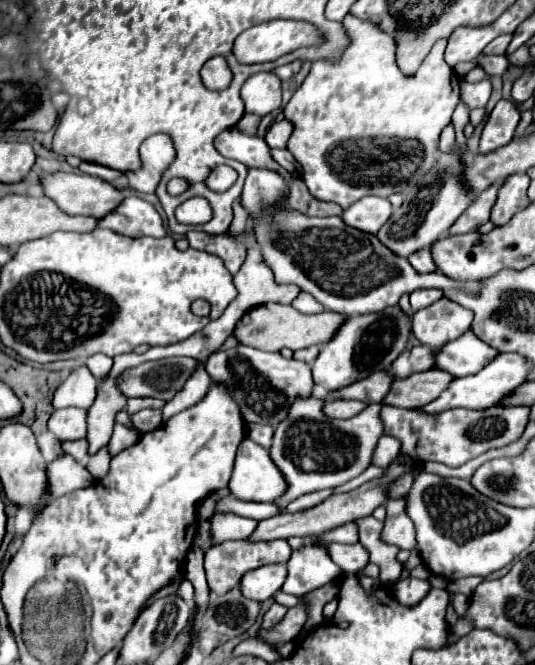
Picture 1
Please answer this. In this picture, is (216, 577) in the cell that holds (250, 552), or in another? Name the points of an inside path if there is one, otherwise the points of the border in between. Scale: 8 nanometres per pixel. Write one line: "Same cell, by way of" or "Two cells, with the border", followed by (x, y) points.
Same cell, by way of (248, 556)

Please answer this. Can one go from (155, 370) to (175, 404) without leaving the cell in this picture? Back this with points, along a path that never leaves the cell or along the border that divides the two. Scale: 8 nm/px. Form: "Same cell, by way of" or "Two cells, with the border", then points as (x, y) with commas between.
Two cells, with the border (165, 402), (171, 401), (183, 389), (185, 383), (188, 383), (188, 380), (198, 372), (200, 362)

